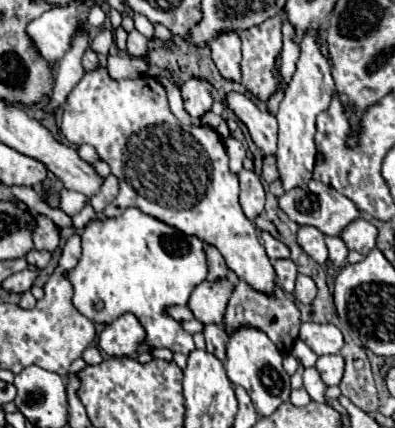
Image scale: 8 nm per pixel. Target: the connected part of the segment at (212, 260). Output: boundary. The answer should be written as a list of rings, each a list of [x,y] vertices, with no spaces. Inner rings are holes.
[[[206,245],[206,255],[208,255],[208,281],[218,281],[218,279],[226,279],[230,269],[224,261],[224,257],[220,255],[220,251],[216,247]]]

